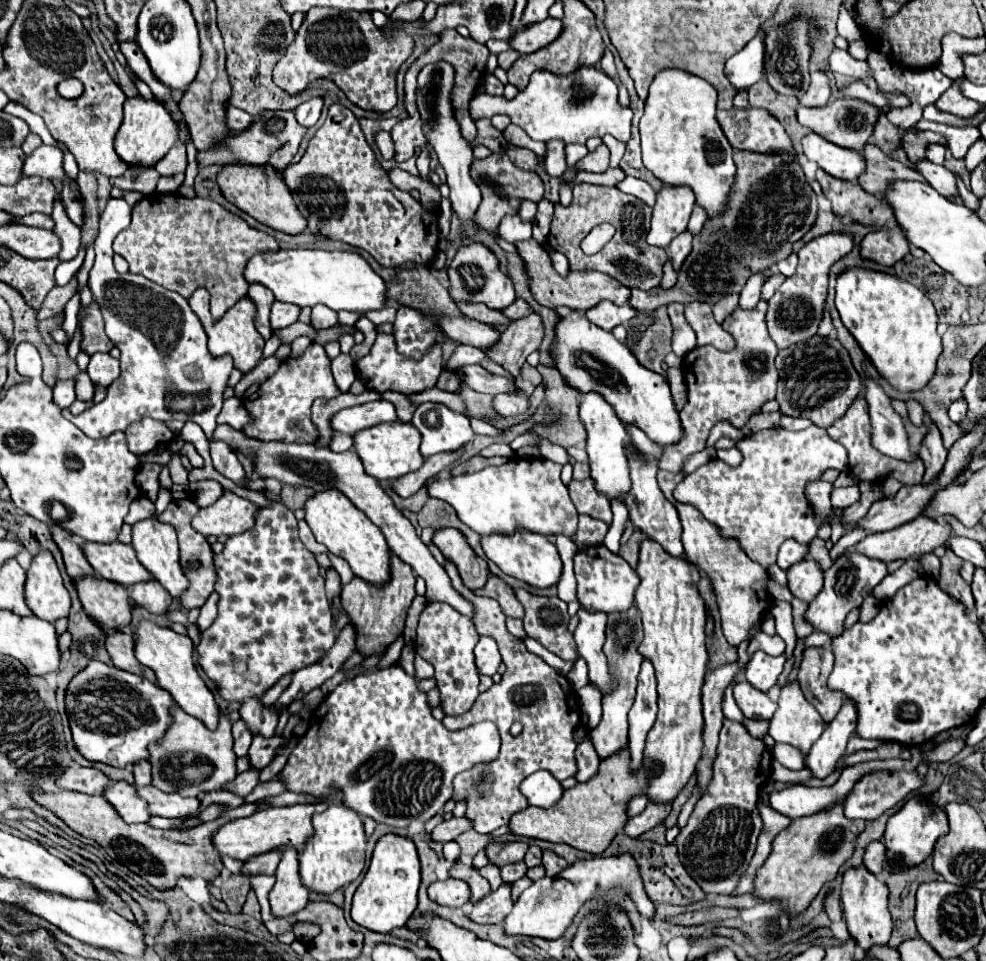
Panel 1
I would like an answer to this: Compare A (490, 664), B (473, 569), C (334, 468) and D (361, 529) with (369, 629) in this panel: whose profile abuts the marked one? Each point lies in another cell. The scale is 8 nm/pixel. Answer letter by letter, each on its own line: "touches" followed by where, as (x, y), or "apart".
A: apart
B: apart
C: touches (404, 562)
D: touches (372, 582)

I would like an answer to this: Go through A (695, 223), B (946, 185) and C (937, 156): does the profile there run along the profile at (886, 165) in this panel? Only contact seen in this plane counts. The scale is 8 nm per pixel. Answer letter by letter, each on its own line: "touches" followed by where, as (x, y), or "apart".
A: apart
B: touches (919, 172)
C: apart

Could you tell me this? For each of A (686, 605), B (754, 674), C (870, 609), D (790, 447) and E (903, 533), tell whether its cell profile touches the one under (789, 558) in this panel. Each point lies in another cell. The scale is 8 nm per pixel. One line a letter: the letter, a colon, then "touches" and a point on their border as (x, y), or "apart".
A: apart
B: apart
C: apart
D: touches (786, 540)
E: apart

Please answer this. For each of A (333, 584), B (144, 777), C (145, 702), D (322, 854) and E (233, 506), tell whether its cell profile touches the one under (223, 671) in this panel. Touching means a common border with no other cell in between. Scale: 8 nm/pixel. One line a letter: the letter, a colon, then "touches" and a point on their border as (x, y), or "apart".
A: touches (325, 591)
B: apart
C: apart
D: apart
E: touches (250, 528)

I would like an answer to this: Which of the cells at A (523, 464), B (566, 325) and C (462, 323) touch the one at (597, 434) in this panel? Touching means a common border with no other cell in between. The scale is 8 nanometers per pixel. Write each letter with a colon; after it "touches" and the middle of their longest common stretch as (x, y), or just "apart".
A: apart
B: touches (608, 403)
C: apart

